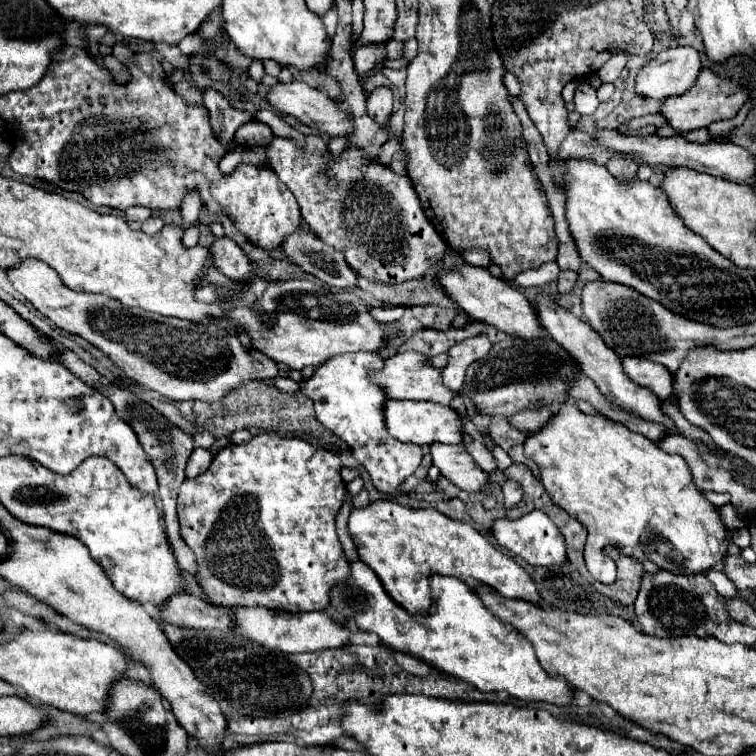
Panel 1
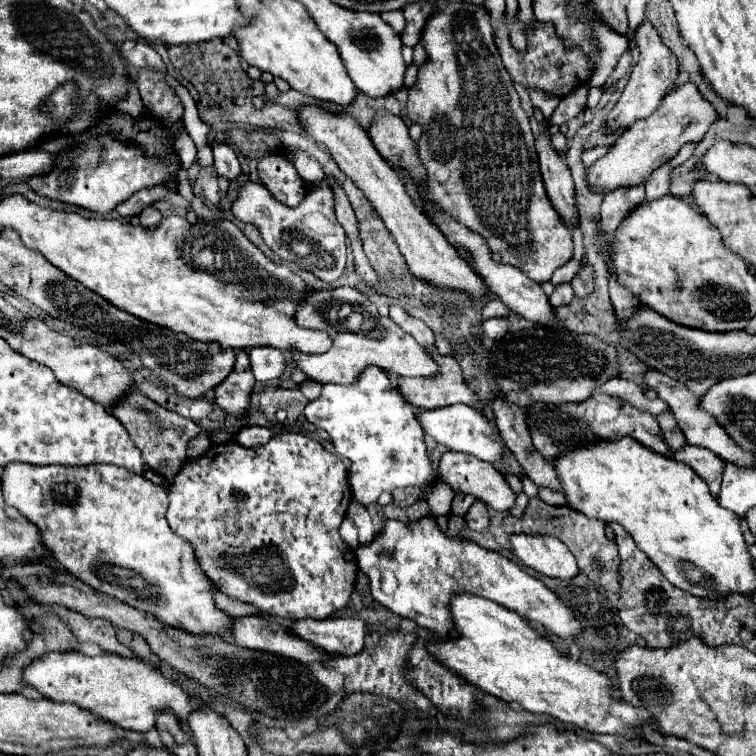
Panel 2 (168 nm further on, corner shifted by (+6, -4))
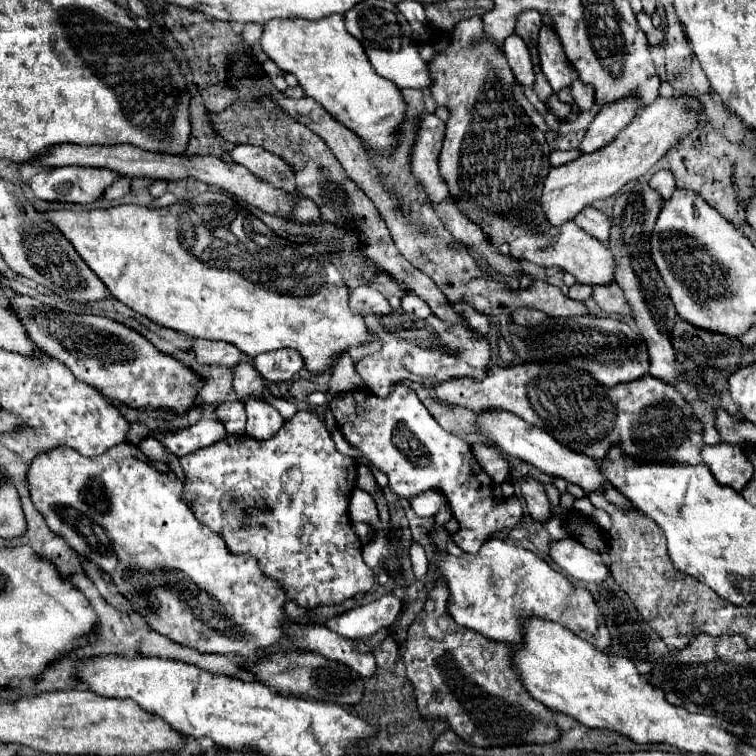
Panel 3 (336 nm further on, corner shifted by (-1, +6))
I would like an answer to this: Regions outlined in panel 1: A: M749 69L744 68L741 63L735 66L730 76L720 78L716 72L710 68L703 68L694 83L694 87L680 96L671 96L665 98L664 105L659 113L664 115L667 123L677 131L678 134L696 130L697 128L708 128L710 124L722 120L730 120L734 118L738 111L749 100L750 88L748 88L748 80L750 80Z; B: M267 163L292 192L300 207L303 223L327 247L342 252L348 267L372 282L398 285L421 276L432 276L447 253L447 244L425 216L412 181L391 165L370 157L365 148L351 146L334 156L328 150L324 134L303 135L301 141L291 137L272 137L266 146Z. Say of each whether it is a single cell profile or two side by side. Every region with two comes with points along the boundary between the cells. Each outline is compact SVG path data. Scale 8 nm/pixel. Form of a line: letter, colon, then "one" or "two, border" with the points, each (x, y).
A: one
B: one

